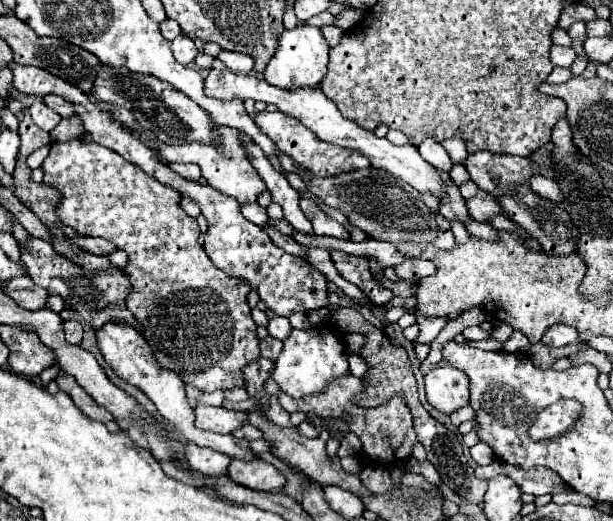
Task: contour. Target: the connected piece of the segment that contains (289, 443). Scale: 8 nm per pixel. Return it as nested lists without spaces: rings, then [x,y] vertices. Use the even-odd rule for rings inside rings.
[[[251,410],[247,412],[247,422],[255,428],[261,430],[263,434],[263,440],[269,444],[269,450],[279,456],[281,460],[285,460],[289,466],[293,468],[299,468],[301,472],[305,472],[309,478],[313,478],[315,482],[319,484],[335,484],[343,490],[349,490],[353,494],[363,494],[367,492],[359,480],[359,476],[353,476],[353,474],[347,474],[343,472],[341,464],[339,464],[339,456],[327,456],[325,452],[325,444],[327,444],[327,430],[321,430],[321,436],[319,438],[305,438],[303,434],[299,434],[295,428],[283,428],[283,426],[275,426],[271,420],[267,420],[259,410]]]

